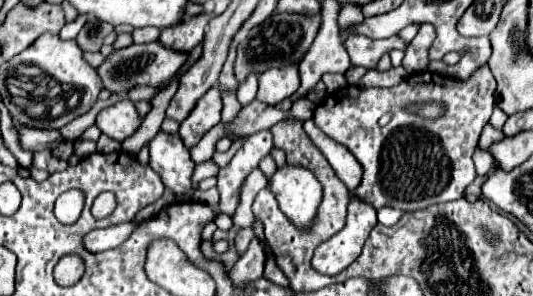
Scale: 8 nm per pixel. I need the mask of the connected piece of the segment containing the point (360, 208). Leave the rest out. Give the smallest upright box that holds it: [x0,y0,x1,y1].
[312,196,377,274]

